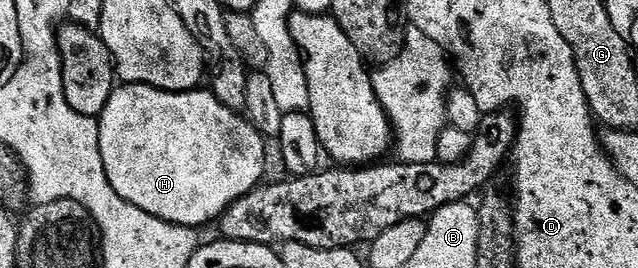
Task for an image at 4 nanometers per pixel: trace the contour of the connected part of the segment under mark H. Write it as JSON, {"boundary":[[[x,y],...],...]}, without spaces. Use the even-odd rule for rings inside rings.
{"boundary":[[[121,84],[114,87],[107,106],[101,111],[97,120],[99,126],[99,154],[103,154],[103,170],[107,170],[107,182],[131,206],[139,206],[139,210],[147,210],[147,214],[155,214],[163,222],[178,224],[184,228],[204,229],[204,224],[220,221],[221,215],[229,209],[239,198],[253,191],[262,183],[261,175],[265,172],[265,144],[266,137],[262,136],[241,112],[232,112],[219,98],[215,98],[208,90],[194,90],[192,92],[164,92],[153,88],[150,84]]]}

